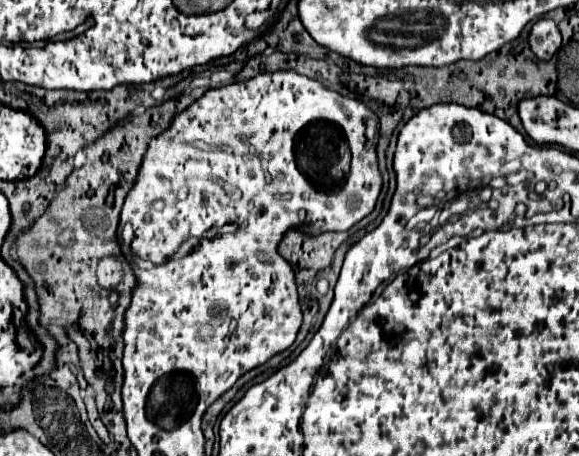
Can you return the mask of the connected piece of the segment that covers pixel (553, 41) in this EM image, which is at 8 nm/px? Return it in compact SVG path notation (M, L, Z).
M538 19L530 31L528 43L538 59L552 59L562 45L562 33L552 19Z

